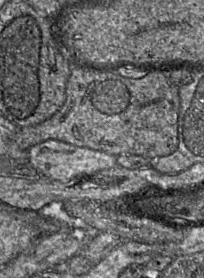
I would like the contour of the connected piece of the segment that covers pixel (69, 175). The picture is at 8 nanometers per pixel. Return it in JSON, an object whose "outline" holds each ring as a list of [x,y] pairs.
{"outline":[[[58,140],[40,142],[27,151],[31,165],[41,177],[61,183],[117,165],[115,156]]]}

